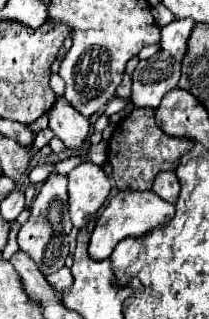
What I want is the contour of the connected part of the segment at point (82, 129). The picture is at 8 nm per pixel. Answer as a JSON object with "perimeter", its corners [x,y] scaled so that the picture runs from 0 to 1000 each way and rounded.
{"perimeter":[[[278,310],[239,354],[239,404],[268,417],[278,436],[306,442],[325,467],[392,467],[431,411],[431,379],[364,342],[335,342],[316,317]]]}

